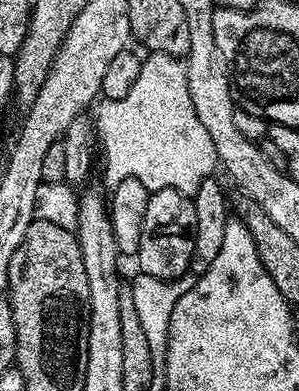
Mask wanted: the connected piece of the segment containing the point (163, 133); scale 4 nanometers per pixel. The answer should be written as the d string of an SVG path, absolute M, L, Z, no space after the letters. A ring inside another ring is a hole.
M148 53L142 59L139 78L135 78L135 86L131 86L129 93L123 98L102 99L96 108L95 128L99 133L100 151L101 148L105 151L106 185L112 186L127 178L135 178L143 182L150 193L174 188L191 198L203 181L214 175L213 167L216 169L219 164L215 142L211 142L211 134L207 134L203 122L199 122L199 114L195 114L191 90L187 88L187 70L178 57Z

